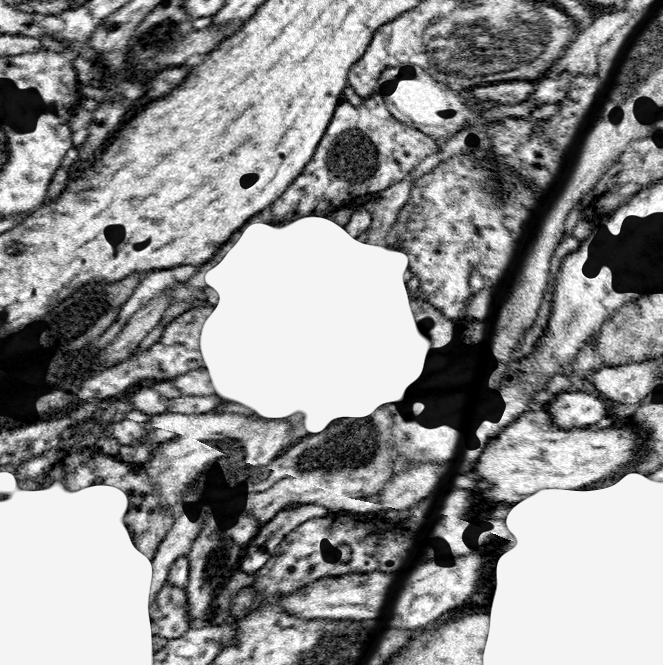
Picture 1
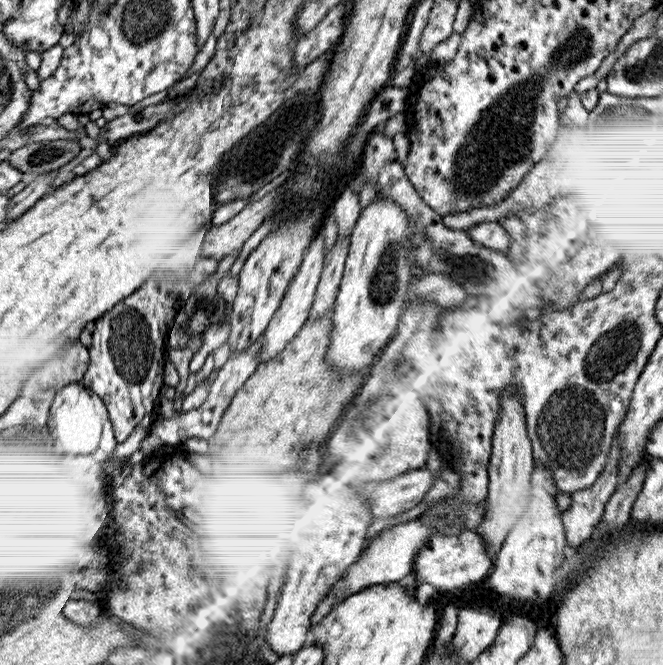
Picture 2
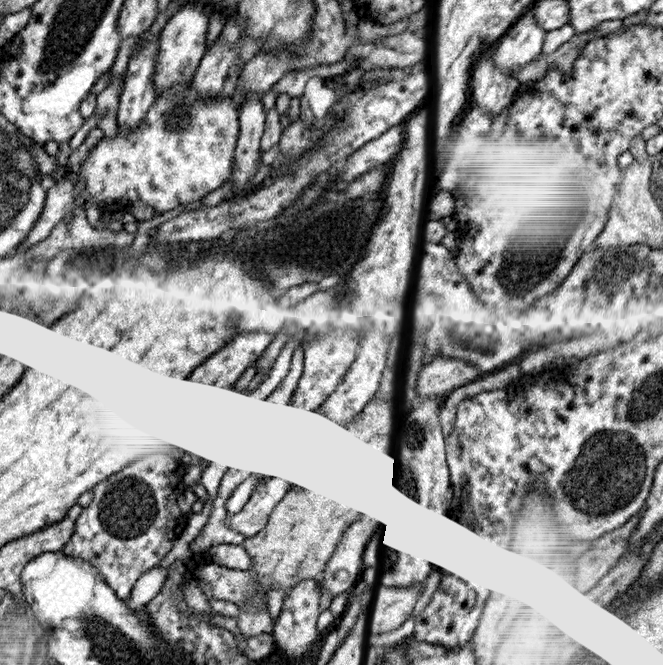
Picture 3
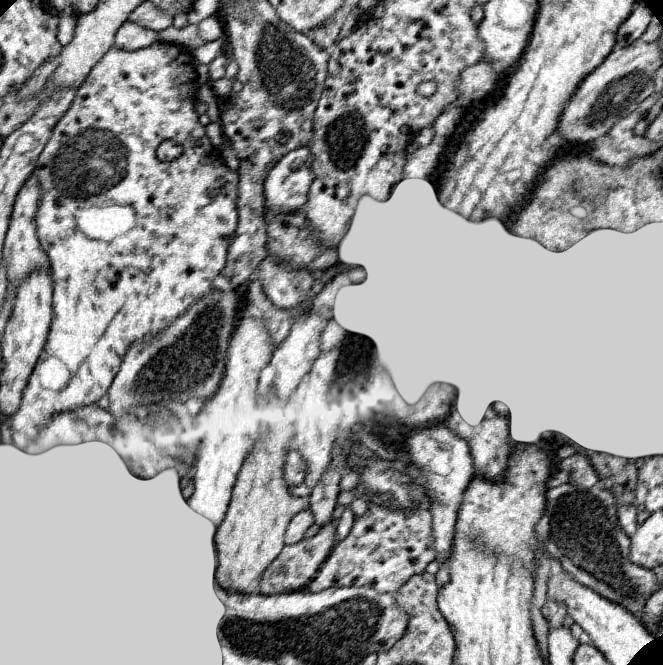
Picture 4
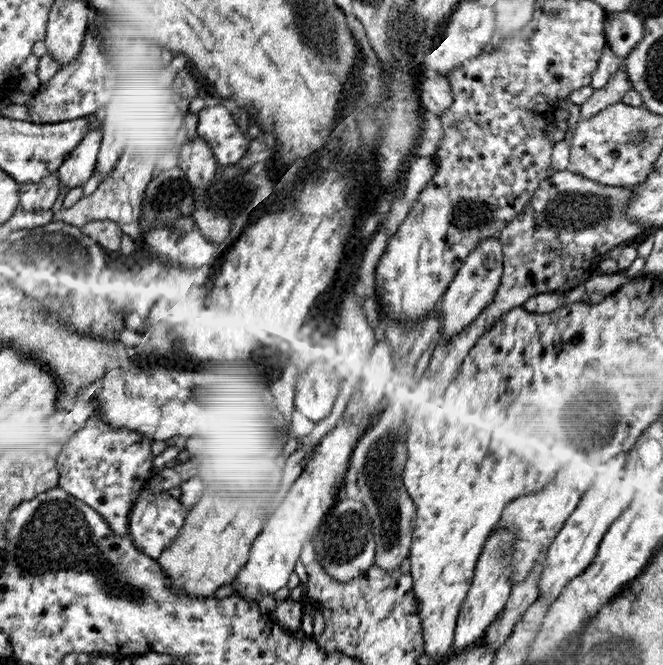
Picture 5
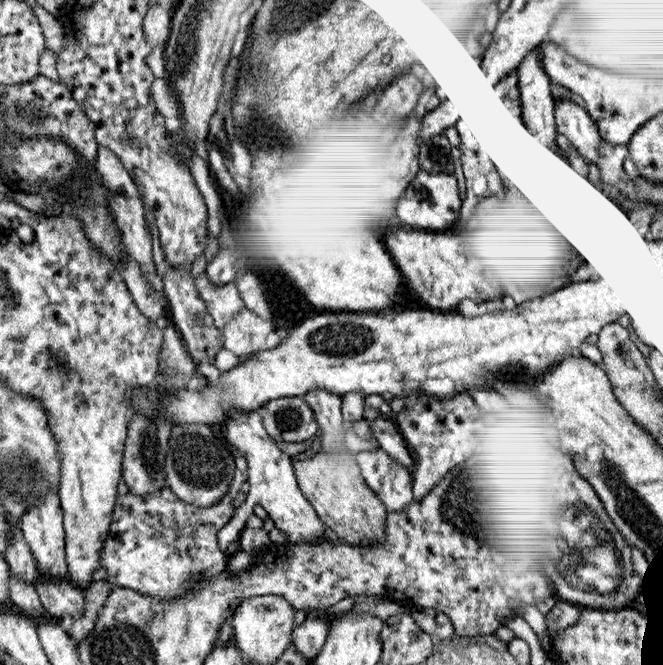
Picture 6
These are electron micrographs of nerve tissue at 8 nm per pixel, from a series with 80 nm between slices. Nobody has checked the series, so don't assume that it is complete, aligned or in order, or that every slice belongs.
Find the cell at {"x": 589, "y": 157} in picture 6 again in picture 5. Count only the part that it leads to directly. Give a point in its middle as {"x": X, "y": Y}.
{"x": 75, "y": 170}

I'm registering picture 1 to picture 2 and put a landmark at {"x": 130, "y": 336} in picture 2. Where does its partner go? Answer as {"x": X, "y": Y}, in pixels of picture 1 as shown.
{"x": 345, "y": 157}

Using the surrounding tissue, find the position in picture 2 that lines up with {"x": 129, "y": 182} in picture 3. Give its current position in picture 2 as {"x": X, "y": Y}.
{"x": 104, "y": 83}

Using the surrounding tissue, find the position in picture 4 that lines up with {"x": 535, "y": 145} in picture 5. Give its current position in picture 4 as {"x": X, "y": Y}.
{"x": 360, "y": 46}

